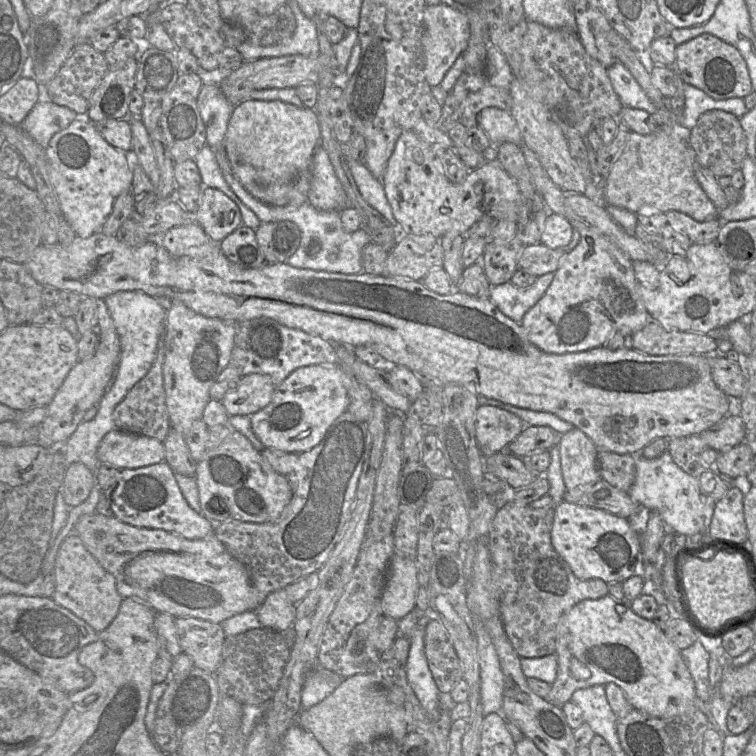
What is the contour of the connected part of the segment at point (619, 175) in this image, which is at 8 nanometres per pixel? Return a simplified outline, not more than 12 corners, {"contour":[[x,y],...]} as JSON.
{"contour":[[671,123],[629,132],[605,204],[719,216]]}

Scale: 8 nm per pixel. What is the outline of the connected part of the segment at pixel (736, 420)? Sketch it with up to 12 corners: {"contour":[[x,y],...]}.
{"contour":[[727,414],[701,437],[715,451],[747,441],[739,414]]}

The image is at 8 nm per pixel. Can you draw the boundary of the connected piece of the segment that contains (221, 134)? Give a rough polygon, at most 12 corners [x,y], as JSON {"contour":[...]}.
{"contour":[[219,84],[203,85],[196,103],[206,146],[222,148],[234,105]]}

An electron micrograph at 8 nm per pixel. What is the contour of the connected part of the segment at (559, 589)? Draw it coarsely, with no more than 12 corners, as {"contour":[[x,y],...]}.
{"contour":[[505,505],[487,545],[505,633],[555,653],[561,617],[608,583],[551,543],[554,507]]}

